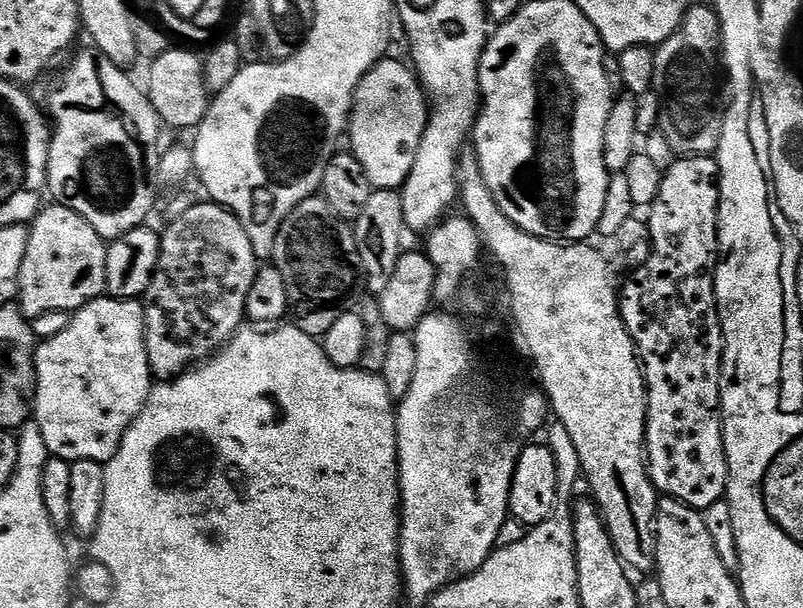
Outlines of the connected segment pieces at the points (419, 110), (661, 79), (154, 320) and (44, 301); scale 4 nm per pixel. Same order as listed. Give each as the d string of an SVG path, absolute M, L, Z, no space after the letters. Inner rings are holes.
M391 58L379 60L364 75L352 97L350 151L362 162L362 170L366 170L366 178L376 190L403 189L428 125L429 101L415 71L404 64Z
M693 6L688 9L688 13L684 15L684 20L674 30L674 34L670 34L670 38L664 41L655 49L656 61L654 62L654 78L652 79L652 88L655 89L660 99L660 122L658 127L659 135L664 135L664 140L670 147L676 151L677 157L681 156L712 156L720 147L720 135L722 134L722 126L724 125L724 114L726 111L725 101L720 101L720 76L722 80L722 37L720 34L720 19L716 17L716 9L711 6L699 8Z
M193 203L192 207L186 210L186 214L182 214L182 218L171 221L167 225L169 228L163 229L160 238L158 266L150 278L150 286L144 291L142 297L144 305L144 341L148 351L148 365L152 367L153 373L160 378L175 377L177 374L207 360L208 357L215 356L240 331L246 320L247 295L250 294L250 288L254 286L255 276L258 271L258 257L254 252L254 246L250 246L250 234L246 234L240 219L234 213L228 211L227 208L223 208L221 204L203 203Z
M52 202L41 207L28 230L26 258L22 258L18 307L29 320L47 312L75 314L106 292L106 254L108 244L82 218L66 206Z

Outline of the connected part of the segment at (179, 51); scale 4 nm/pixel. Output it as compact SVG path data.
M169 47L168 51L151 61L152 69L148 72L146 95L161 121L172 128L195 129L208 113L210 93L204 85L204 62L198 55L187 52L184 48Z

